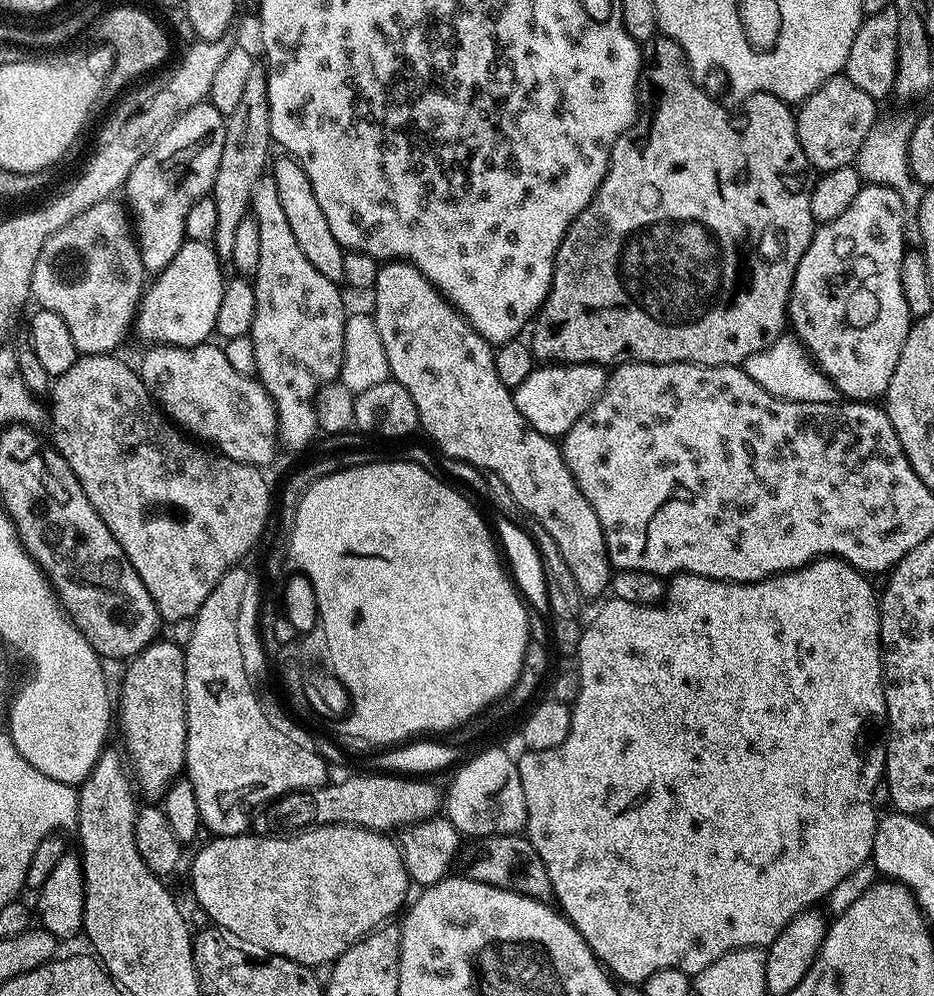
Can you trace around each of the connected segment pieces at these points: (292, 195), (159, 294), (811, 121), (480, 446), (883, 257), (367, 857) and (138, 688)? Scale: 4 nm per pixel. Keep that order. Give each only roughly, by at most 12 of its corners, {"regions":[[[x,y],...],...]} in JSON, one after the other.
{"regions":[[[273,155],[270,175],[302,254],[342,277],[345,249],[330,234],[306,170]],[[185,239],[139,313],[152,342],[205,343],[226,275]],[[831,76],[796,112],[821,173],[855,165],[877,97]],[[417,268],[374,289],[391,379],[442,451],[506,482],[603,597],[602,522]],[[861,187],[794,274],[795,335],[883,397],[910,327],[899,194]],[[358,824],[216,836],[192,860],[215,927],[333,963],[409,899]],[[184,650],[125,667],[120,736],[159,801],[186,768]]]}

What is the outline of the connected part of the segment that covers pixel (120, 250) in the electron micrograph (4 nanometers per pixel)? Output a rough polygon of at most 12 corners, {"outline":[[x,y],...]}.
{"outline":[[98,201],[46,238],[30,296],[77,353],[115,353],[146,273]]}

